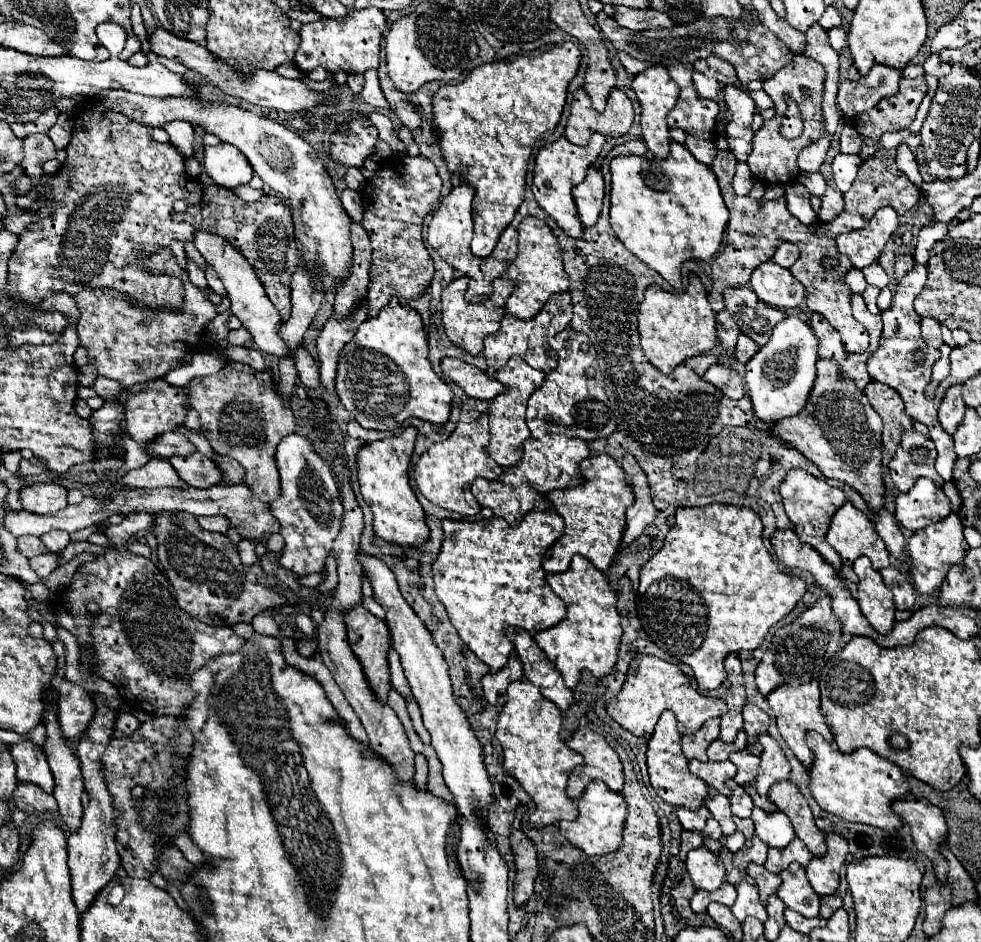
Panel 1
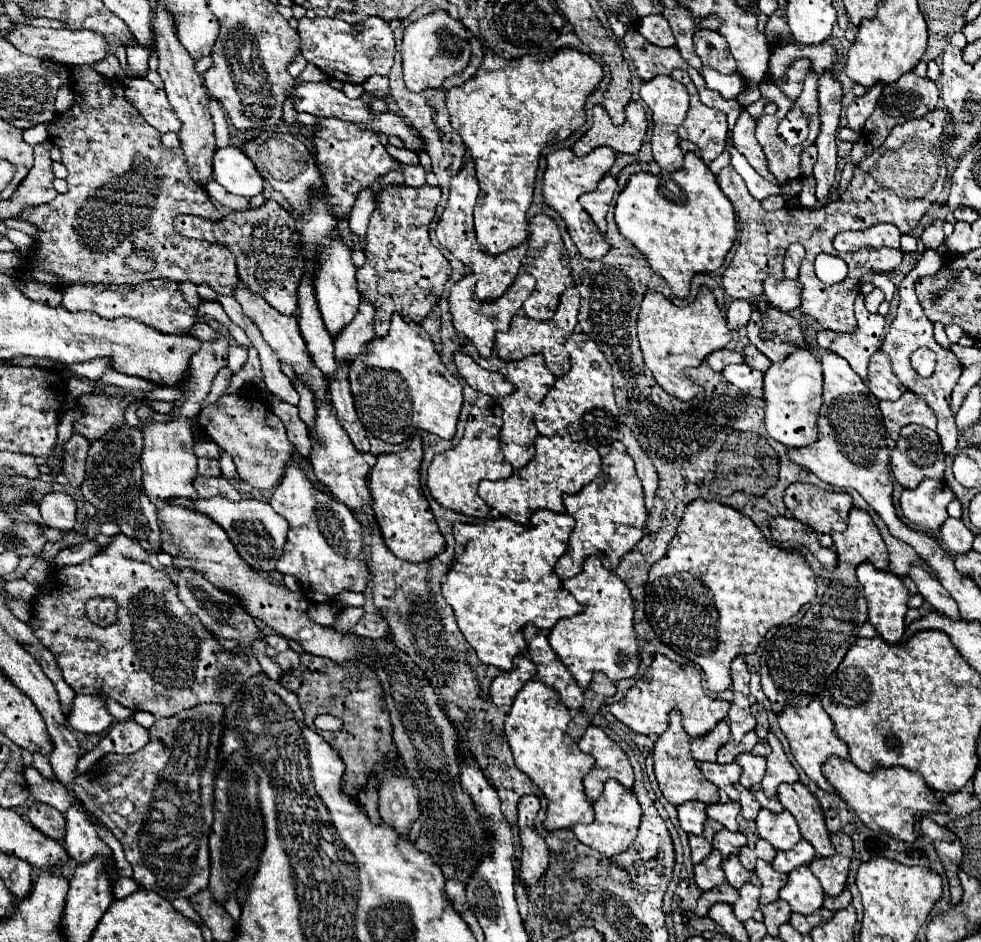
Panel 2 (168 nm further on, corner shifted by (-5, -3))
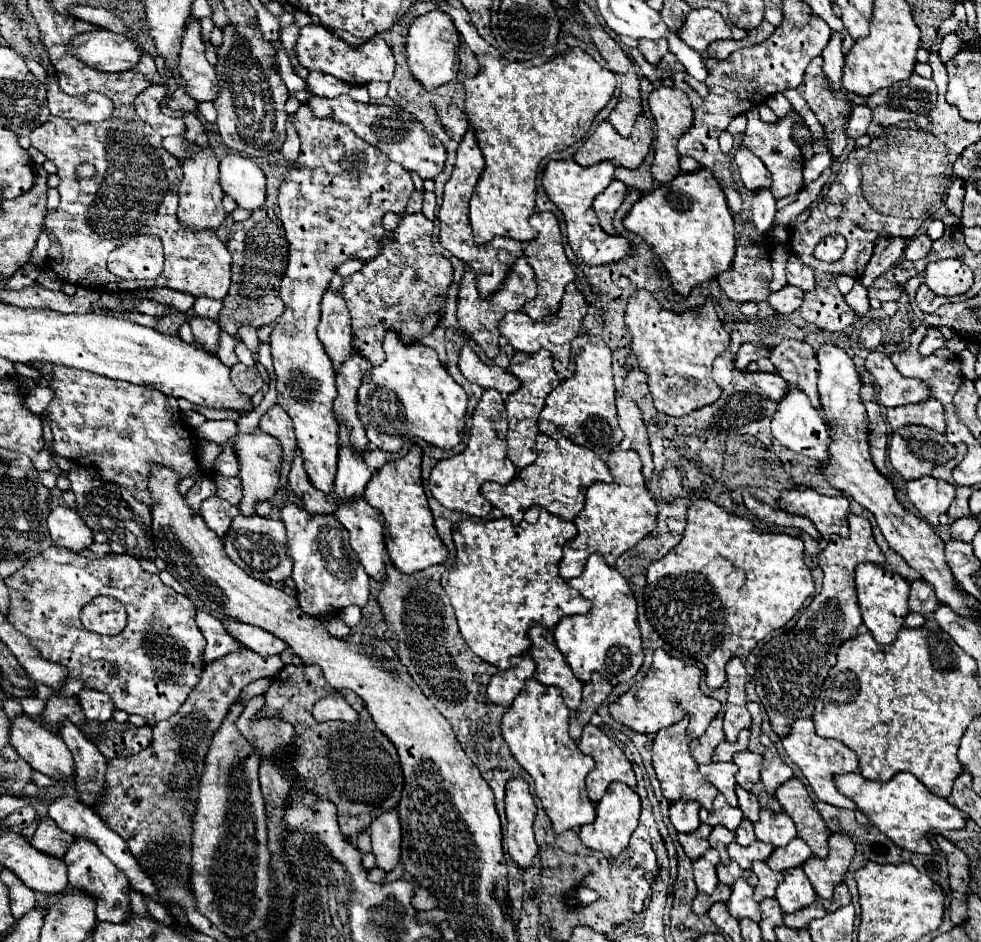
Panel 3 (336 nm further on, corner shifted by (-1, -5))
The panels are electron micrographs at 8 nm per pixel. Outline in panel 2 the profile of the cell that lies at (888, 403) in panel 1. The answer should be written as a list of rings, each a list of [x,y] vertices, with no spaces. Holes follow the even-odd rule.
[[[906,391],[898,401],[880,401],[880,411],[886,429],[894,441],[898,441],[900,429],[908,423],[918,423],[928,429],[936,429],[936,415],[930,405],[910,391]]]

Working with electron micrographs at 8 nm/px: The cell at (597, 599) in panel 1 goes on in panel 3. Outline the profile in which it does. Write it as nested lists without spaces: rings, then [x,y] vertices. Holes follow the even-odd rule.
[[[590,555],[582,575],[570,579],[568,585],[592,601],[592,609],[586,615],[564,617],[554,627],[556,645],[572,667],[574,675],[582,683],[588,683],[594,671],[610,679],[612,685],[630,681],[638,673],[644,653],[636,621],[636,601],[626,579],[614,567],[608,567],[602,555]]]

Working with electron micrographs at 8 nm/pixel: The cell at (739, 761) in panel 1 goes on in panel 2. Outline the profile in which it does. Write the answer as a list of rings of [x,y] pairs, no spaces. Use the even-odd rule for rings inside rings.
[[[740,753],[736,757],[736,761],[742,765],[744,773],[740,775],[740,785],[750,789],[754,783],[760,783],[766,771],[766,759],[760,755],[752,755],[752,753]]]

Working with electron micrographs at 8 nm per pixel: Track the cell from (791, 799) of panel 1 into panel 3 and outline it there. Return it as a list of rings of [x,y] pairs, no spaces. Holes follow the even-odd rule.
[[[796,777],[788,779],[778,787],[776,799],[782,805],[782,809],[792,817],[798,829],[798,837],[804,839],[808,847],[812,847],[812,853],[816,857],[826,857],[830,831],[824,825],[820,813],[816,811],[814,801],[810,799],[804,783],[798,781]]]

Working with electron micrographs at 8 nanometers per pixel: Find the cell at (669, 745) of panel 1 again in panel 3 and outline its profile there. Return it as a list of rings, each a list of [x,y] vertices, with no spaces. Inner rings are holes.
[[[682,719],[656,733],[654,743],[652,743],[652,765],[654,765],[656,777],[660,781],[660,787],[662,787],[662,795],[670,803],[680,801],[680,799],[692,799],[692,801],[698,801],[702,807],[712,807],[712,801],[718,795],[718,789],[700,775],[698,765],[688,751],[686,727],[688,727],[688,723],[686,723],[686,719]]]

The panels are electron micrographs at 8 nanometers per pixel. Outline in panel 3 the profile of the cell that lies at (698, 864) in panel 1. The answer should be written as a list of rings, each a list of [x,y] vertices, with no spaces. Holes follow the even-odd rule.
[[[708,849],[700,859],[692,863],[694,867],[694,881],[698,891],[702,893],[712,893],[718,887],[718,877],[716,877],[716,865],[720,857],[716,849]]]

